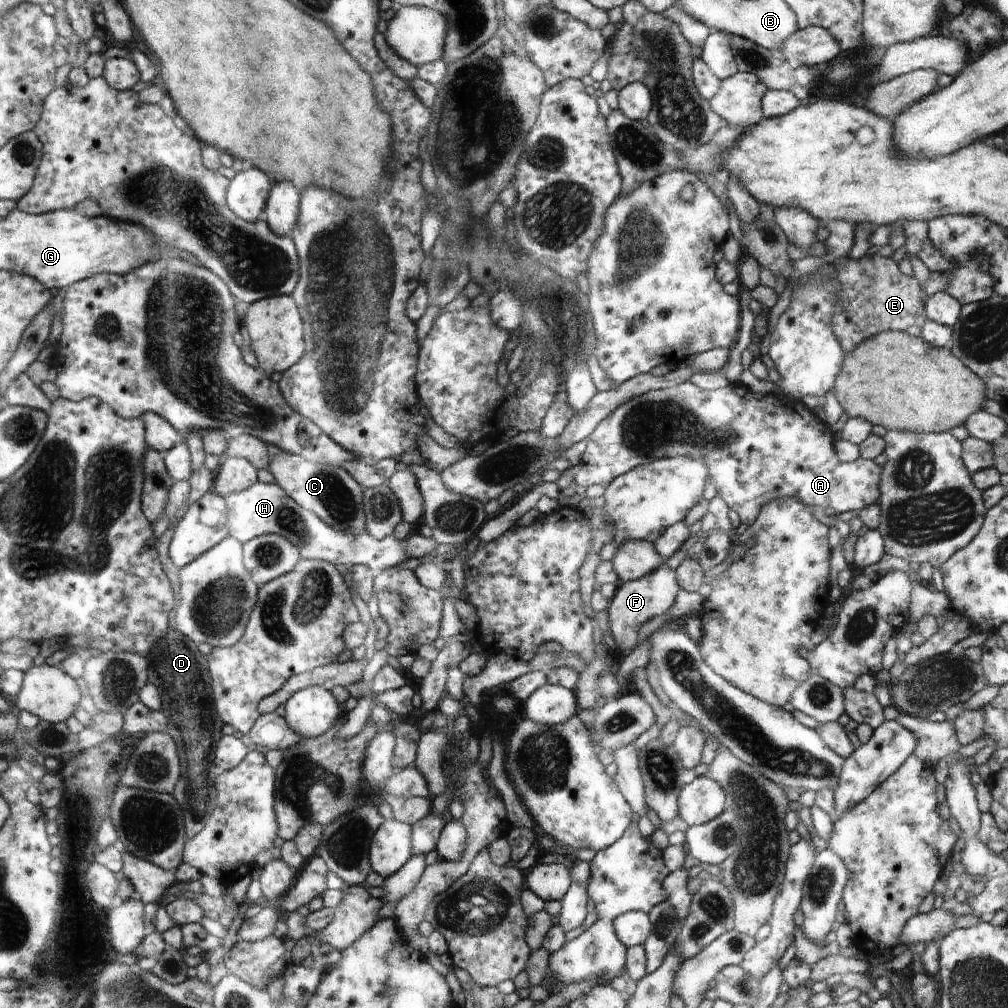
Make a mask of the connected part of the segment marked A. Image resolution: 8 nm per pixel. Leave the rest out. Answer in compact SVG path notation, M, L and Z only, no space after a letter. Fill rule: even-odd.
M690 381L677 384L676 386L651 390L650 392L631 398L628 402L621 404L610 416L607 416L596 426L594 432L588 436L588 443L582 459L578 466L575 467L576 476L574 482L576 485L584 486L587 488L592 485L601 485L606 488L608 484L612 483L617 476L625 475L627 472L633 471L638 467L648 464L650 461L654 461L659 458L674 458L675 456L686 456L686 458L702 458L706 462L706 466L710 468L710 482L715 483L717 494L728 505L729 510L734 510L742 524L750 526L757 522L757 517L761 514L762 508L766 504L772 503L774 500L780 498L794 498L794 500L802 500L806 506L816 506L816 508L830 508L834 510L835 517L842 512L851 510L855 513L861 511L863 508L869 507L871 504L876 504L881 499L880 482L882 466L876 464L872 459L865 459L859 457L852 462L840 462L836 458L836 452L834 452L834 442L832 442L832 436L828 432L828 426L822 424L809 409L803 401L795 400L792 402L792 398L786 398L786 394L768 394L768 396L762 396L760 400L756 398L746 398L746 396L738 396L738 386L734 386L734 383L728 383L724 388L717 388L716 390L702 390L698 388L696 384L692 384Z

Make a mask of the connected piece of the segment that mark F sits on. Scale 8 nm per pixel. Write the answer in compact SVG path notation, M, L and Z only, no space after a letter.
M662 564L658 570L650 572L650 576L644 578L623 581L622 586L617 587L614 598L609 600L609 633L617 644L617 650L628 655L638 645L638 632L642 624L650 618L666 614L666 610L674 604L674 598L678 594L678 582L674 570L670 570L666 564Z

